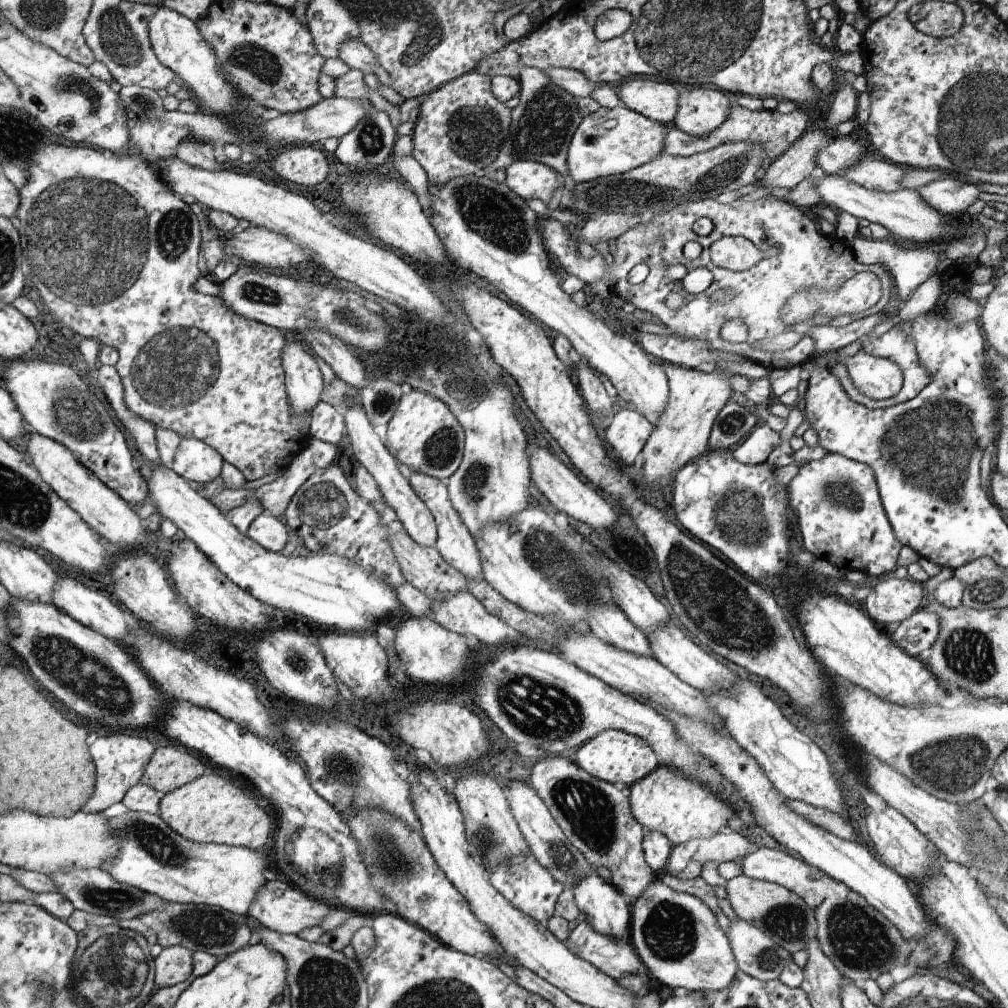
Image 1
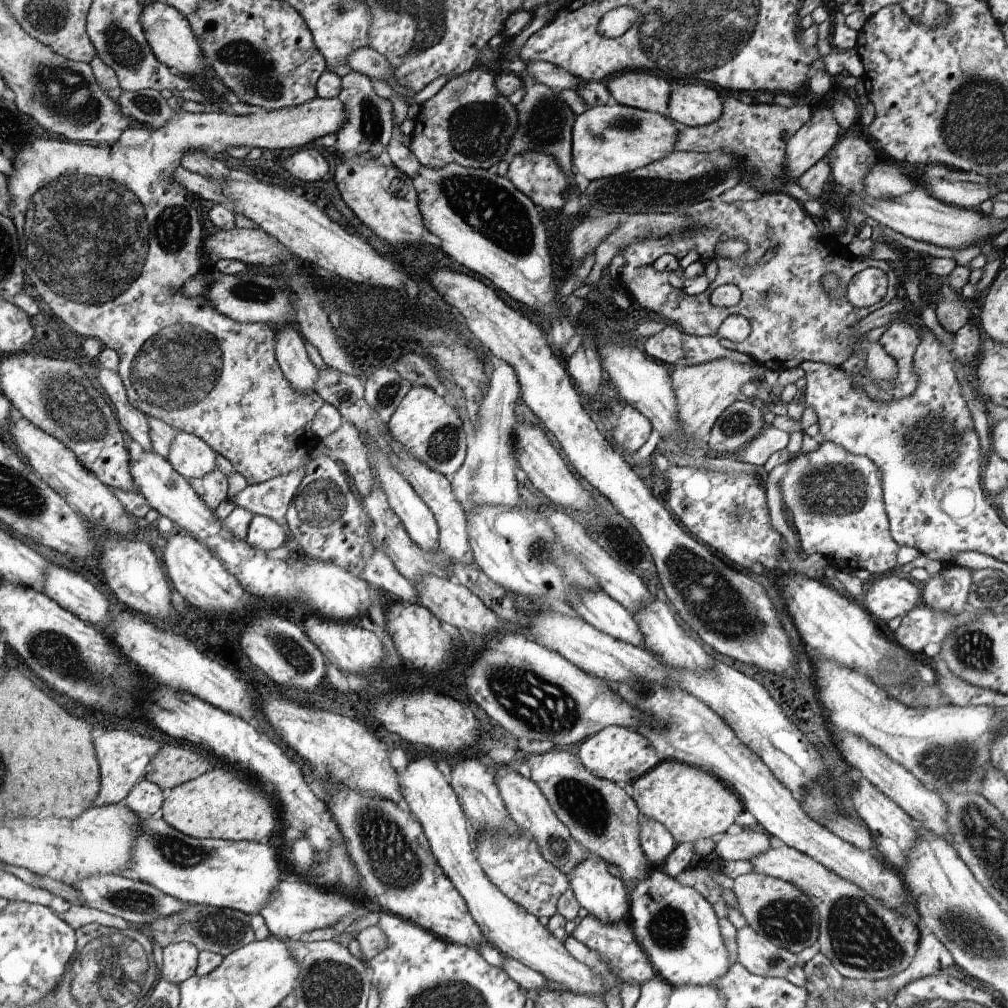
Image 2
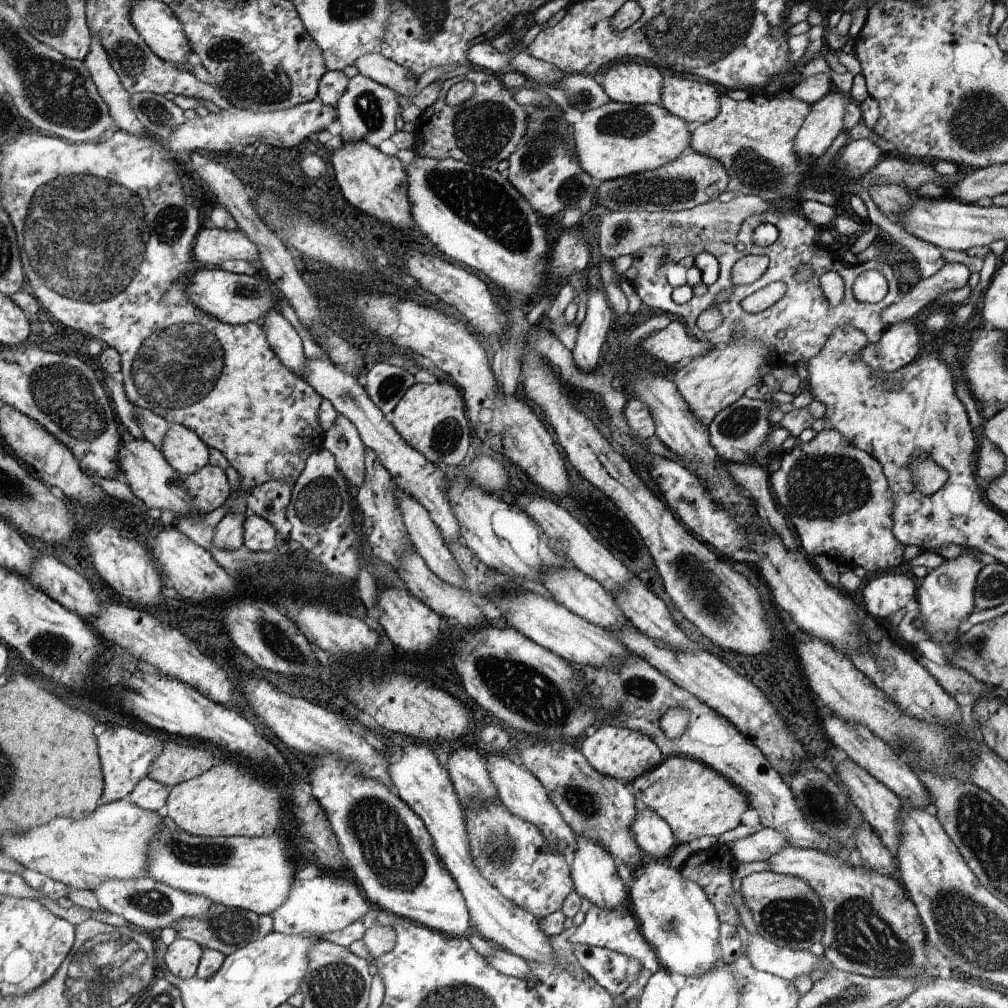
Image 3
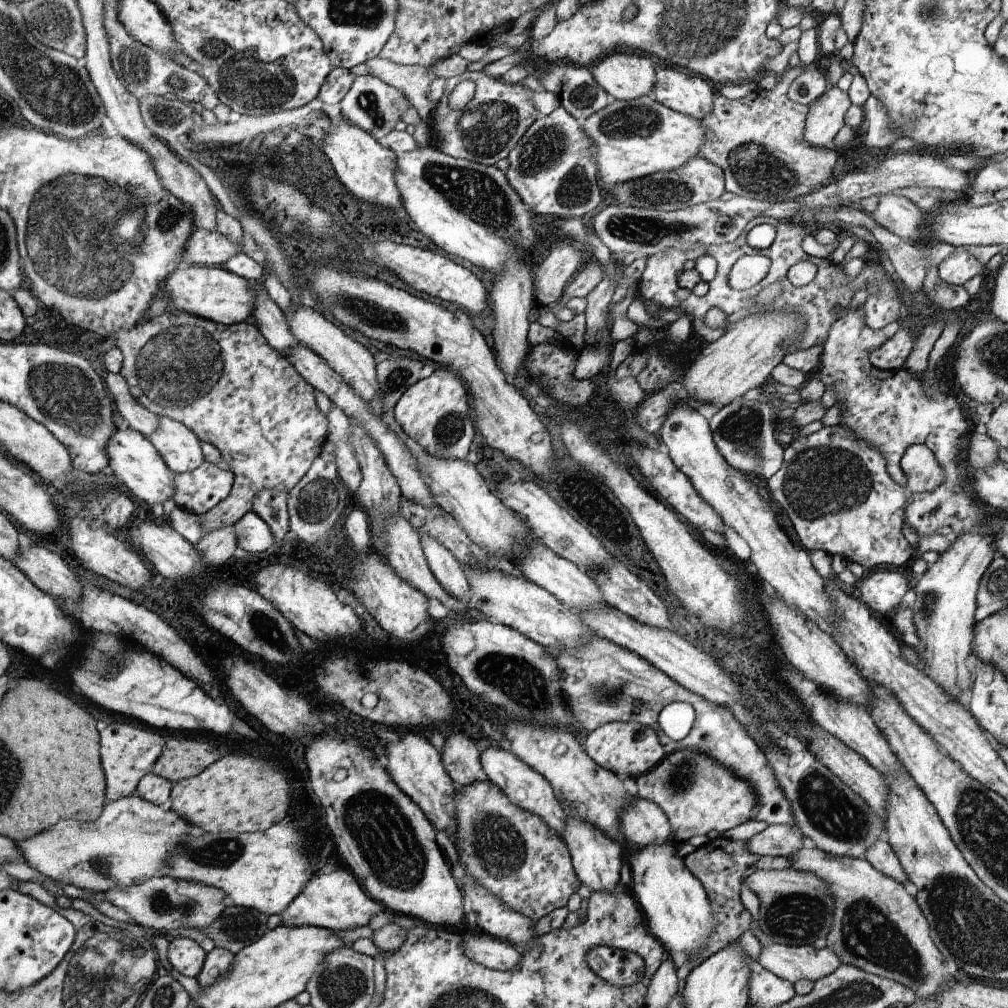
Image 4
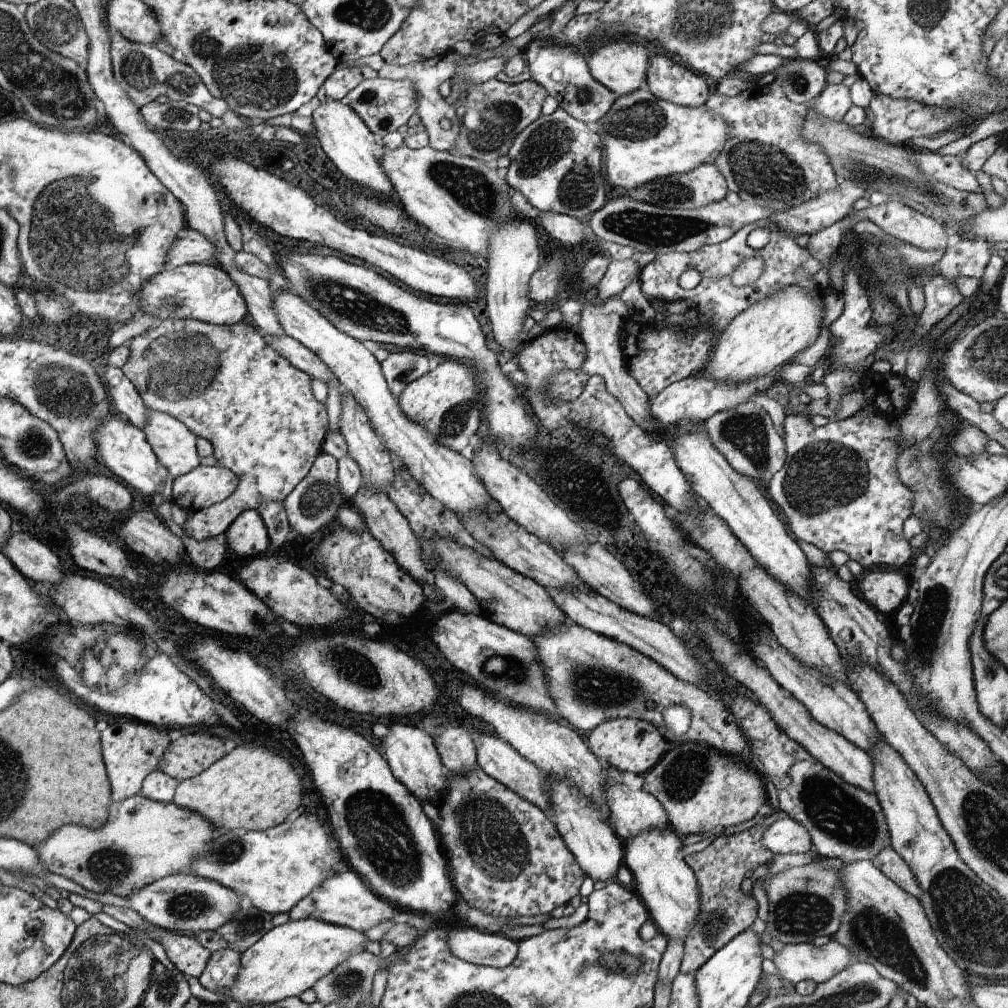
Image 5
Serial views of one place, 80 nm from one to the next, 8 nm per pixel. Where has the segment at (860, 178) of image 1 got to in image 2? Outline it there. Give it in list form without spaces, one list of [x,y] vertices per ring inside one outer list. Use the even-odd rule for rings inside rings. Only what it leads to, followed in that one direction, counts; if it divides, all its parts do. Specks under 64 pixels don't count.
[[[878,162],[865,176],[865,192],[874,199],[895,199],[910,192],[917,184],[896,167]]]

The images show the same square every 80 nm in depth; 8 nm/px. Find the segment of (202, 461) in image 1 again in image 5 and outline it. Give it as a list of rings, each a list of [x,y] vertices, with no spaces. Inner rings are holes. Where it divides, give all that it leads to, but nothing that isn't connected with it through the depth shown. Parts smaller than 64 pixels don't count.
[[[147,408],[147,419],[141,428],[163,470],[174,479],[200,465],[197,435],[180,419],[162,411]]]

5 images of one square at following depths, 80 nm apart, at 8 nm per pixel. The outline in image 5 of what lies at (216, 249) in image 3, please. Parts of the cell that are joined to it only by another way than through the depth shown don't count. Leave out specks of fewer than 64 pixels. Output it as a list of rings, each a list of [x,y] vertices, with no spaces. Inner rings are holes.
[[[186,227],[180,232],[169,256],[167,266],[182,266],[215,260],[215,244],[212,244],[201,232]]]

